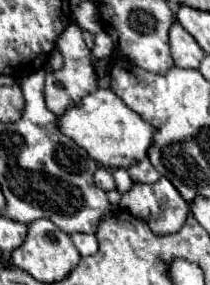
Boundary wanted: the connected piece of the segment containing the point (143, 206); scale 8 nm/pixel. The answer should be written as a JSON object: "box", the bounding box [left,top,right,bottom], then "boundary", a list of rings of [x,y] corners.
{"box":[120,177,190,235],"boundary":[[[166,177],[152,185],[136,183],[122,195],[120,207],[144,219],[158,235],[176,233],[190,213],[190,205]]]}

